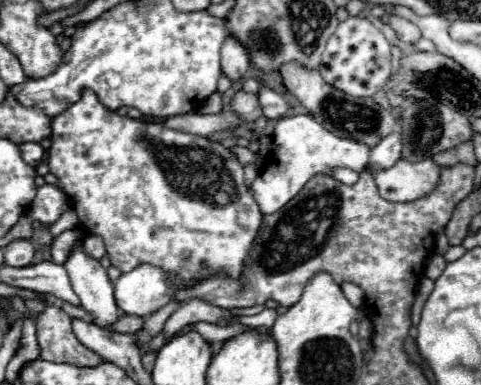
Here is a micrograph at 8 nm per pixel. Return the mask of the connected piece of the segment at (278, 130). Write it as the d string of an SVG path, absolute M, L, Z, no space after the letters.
M294 115L282 117L274 123L274 149L266 161L268 163L258 171L250 189L262 213L272 215L274 211L280 211L290 199L294 199L294 195L298 195L298 191L302 191L302 187L314 179L314 175L332 177L332 169L336 167L344 167L356 173L366 171L368 151L356 141L332 135L318 121L314 121L312 115Z

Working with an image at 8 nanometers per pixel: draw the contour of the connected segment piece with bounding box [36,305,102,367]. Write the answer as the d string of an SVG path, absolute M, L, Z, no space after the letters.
M54 305L46 307L44 313L36 317L36 327L38 327L38 343L42 347L40 359L52 361L52 363L70 363L70 365L78 365L78 367L94 367L98 363L102 363L100 355L96 355L94 351L84 347L74 337L74 333L72 333L72 319L62 309L58 309Z

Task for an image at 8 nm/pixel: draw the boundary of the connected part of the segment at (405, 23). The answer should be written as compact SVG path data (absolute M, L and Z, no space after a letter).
M392 15L390 27L396 31L398 39L402 39L404 43L410 43L412 45L412 43L418 43L420 41L420 29L414 23L410 23L408 19L402 19L402 17Z

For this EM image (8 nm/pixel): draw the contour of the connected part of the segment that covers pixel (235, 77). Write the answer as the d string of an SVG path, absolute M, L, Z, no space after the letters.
M226 37L222 45L222 73L230 81L240 81L248 69L250 61L246 49L234 37Z

